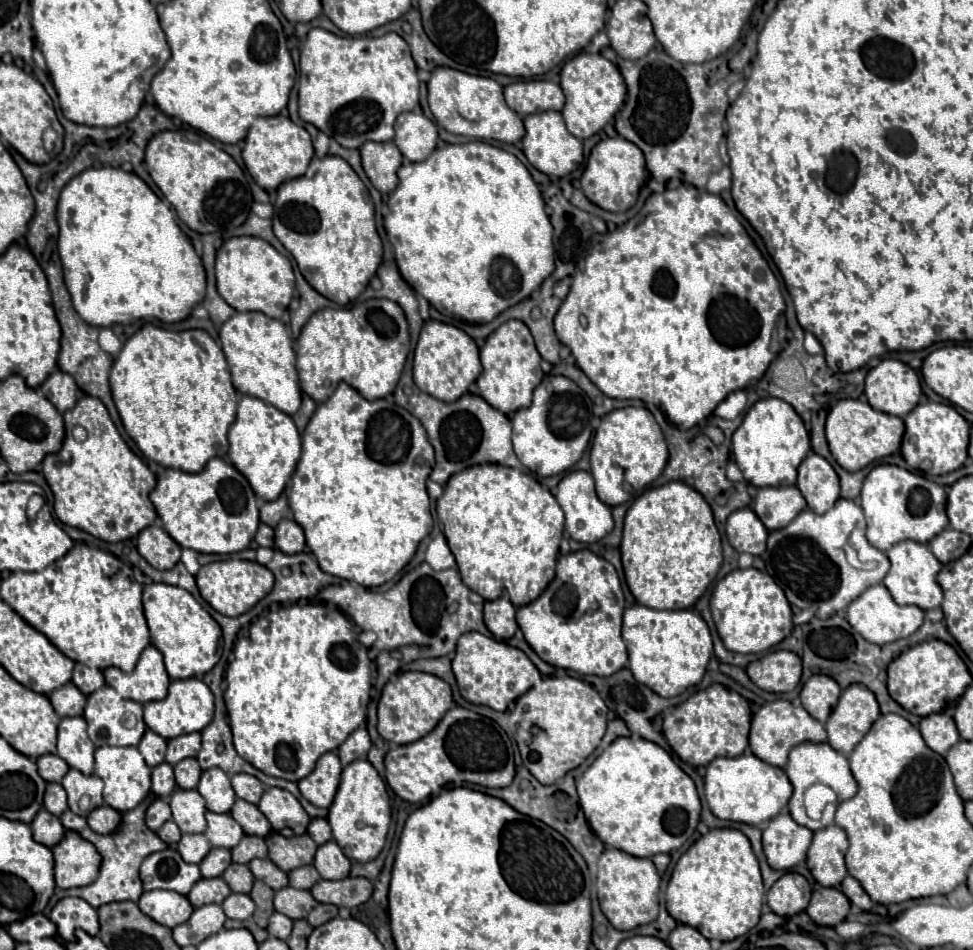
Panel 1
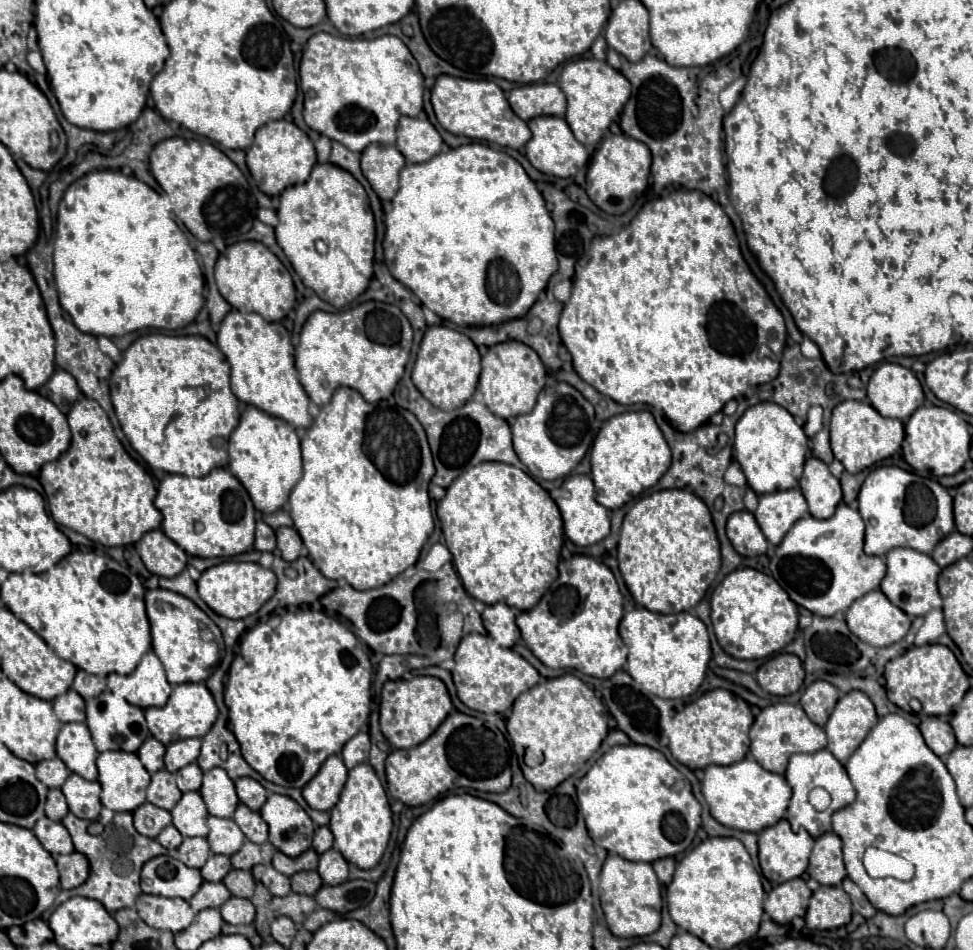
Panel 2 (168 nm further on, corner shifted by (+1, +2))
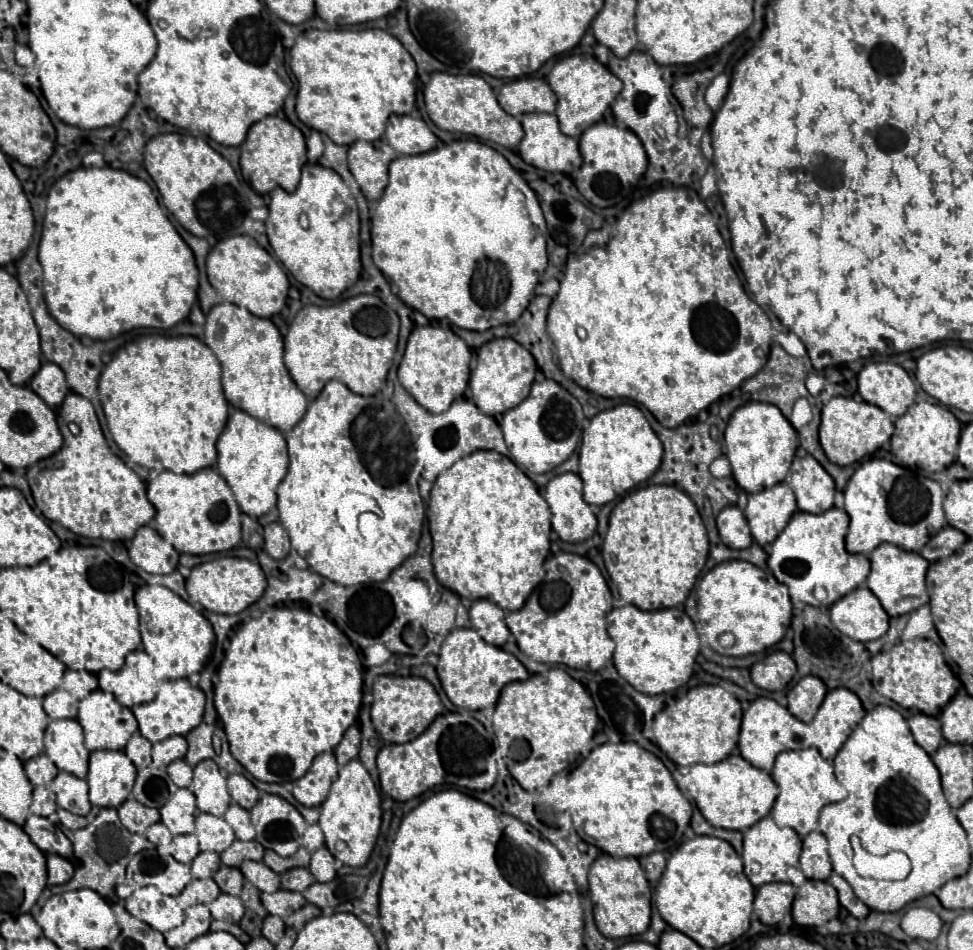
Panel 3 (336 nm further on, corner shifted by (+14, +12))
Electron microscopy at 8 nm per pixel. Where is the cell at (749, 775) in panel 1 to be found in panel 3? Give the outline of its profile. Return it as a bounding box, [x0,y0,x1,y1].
[688,755,778,829]

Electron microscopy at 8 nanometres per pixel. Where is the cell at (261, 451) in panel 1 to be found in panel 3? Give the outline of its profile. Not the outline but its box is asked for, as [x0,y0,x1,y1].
[216,409,288,517]

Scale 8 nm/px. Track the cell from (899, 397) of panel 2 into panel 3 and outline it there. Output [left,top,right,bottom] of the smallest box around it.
[858,363,916,417]

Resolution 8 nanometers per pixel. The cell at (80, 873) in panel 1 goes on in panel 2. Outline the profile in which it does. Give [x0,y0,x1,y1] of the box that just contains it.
[55,851,89,889]

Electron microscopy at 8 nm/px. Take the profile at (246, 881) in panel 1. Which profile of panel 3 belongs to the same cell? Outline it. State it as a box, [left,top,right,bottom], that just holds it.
[214,865,244,895]

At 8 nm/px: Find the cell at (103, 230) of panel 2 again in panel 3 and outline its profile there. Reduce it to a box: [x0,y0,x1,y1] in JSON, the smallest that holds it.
[38,167,198,339]

